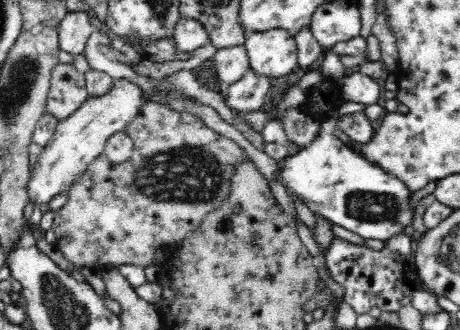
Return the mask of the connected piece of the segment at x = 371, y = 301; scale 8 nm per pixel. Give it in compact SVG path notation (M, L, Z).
M404 230L384 239L380 250L335 236L327 247L326 263L333 281L343 287L344 295L341 300L335 298L334 307L338 307L338 302L343 300L357 314L369 313L371 307L379 307L381 312L398 312L410 303L411 292L427 289L413 270L412 253L411 239Z

